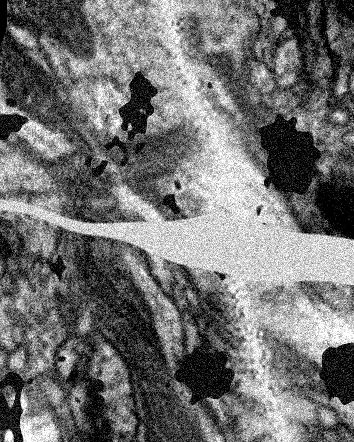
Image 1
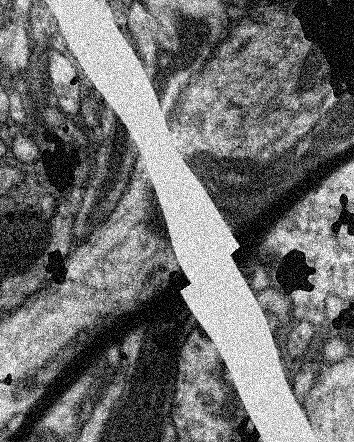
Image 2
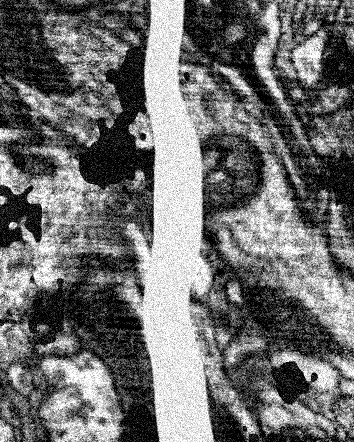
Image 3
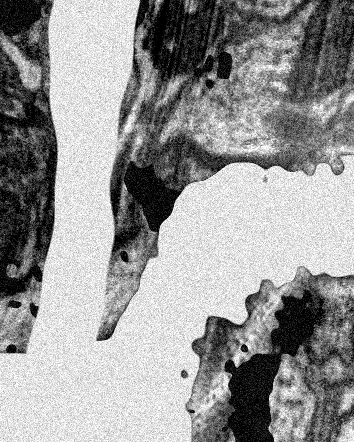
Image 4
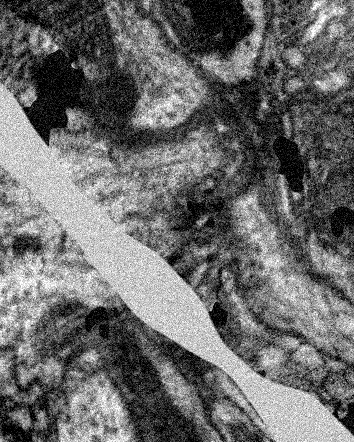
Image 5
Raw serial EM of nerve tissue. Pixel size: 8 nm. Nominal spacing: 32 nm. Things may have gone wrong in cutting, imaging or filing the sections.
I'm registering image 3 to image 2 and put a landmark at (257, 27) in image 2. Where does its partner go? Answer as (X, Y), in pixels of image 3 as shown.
(104, 23)

